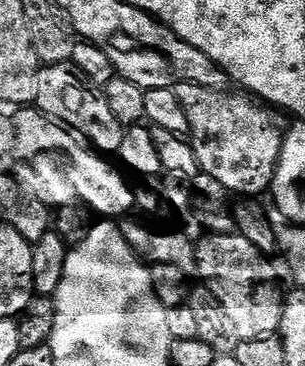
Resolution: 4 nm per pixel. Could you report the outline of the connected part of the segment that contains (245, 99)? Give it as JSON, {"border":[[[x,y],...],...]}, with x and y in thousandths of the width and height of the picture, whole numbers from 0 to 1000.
{"border":[[[587,221],[577,254],[603,306],[616,317],[623,342],[620,363],[639,366],[649,380],[633,380],[630,421],[649,429],[662,451],[666,478],[695,484],[741,516],[744,525],[787,525],[813,536],[859,536],[898,505],[898,473],[918,437],[925,413],[925,383],[931,374],[931,342],[911,325],[915,303],[882,287],[856,290],[843,265],[816,254],[777,257],[757,240],[705,240],[698,235],[662,235],[652,224]]]}

